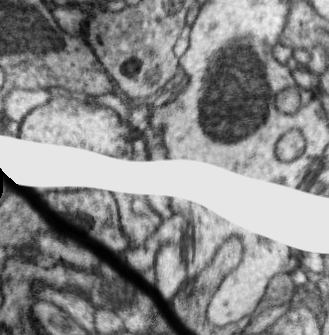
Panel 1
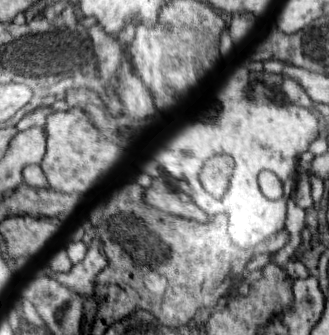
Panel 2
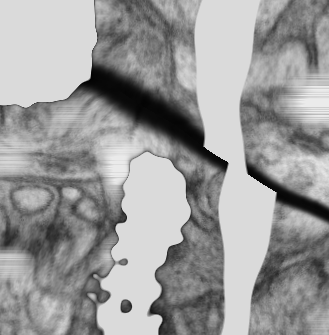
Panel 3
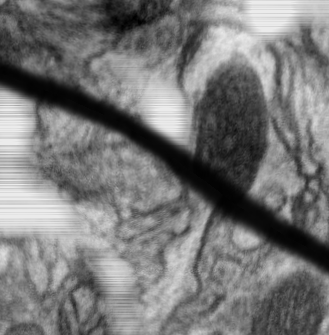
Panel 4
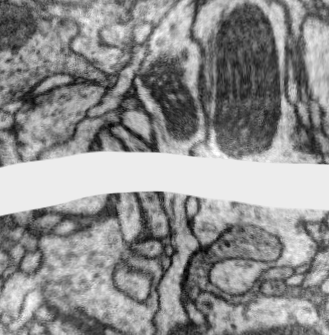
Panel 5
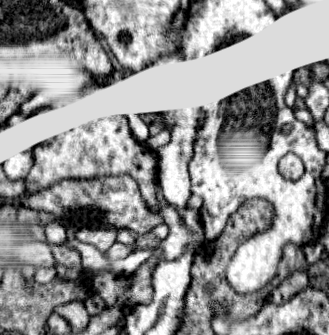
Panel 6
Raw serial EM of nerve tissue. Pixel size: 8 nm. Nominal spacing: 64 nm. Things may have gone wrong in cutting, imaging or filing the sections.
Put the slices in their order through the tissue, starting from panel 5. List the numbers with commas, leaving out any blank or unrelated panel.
5, 4, 6, 1, 2, 3

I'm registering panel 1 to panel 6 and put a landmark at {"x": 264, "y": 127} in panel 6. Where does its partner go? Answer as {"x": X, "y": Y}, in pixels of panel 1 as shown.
{"x": 262, "y": 94}

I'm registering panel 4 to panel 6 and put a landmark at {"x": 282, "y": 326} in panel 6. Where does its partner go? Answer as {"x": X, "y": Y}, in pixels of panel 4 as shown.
{"x": 280, "y": 282}

